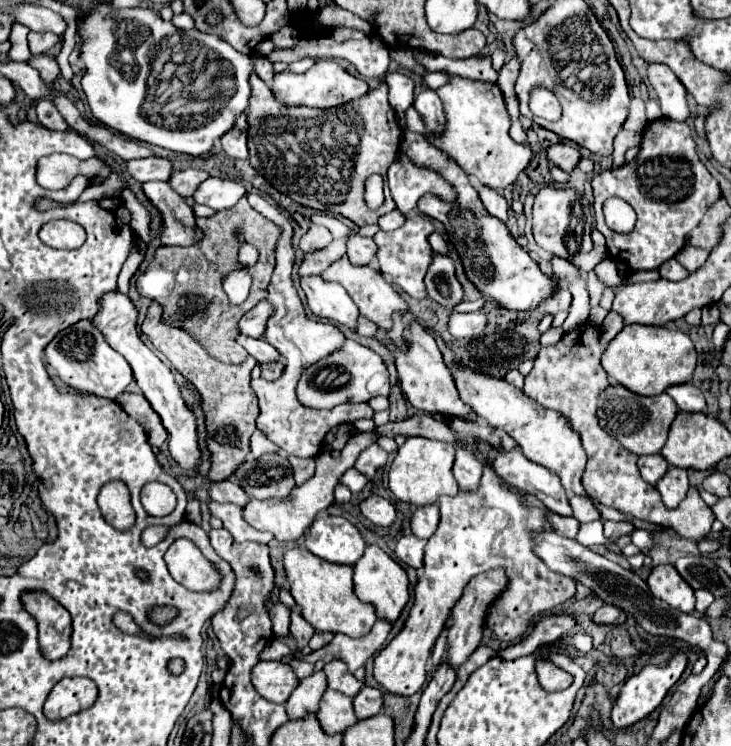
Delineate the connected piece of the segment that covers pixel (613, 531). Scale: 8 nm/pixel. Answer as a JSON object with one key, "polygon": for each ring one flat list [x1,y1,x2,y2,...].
{"polygon":[[605,520,603,526,605,526,605,536,609,538,619,538,635,528,631,522,613,522,613,520]]}

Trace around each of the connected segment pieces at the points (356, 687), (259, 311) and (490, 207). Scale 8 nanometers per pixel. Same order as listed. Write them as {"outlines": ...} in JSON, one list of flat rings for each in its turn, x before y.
{"outlines":[[[341,660,327,662,325,668,323,668,323,672,325,672,325,676,327,676,329,688,331,688,331,690,337,690,337,692,341,692,341,694,345,694,345,696,351,696,351,698,353,698,353,696,361,690,361,686,363,686,363,682,359,682,359,680,349,672,347,664,341,662]],[[265,300,259,302,249,312,243,314,243,318,239,320,239,332,247,334,251,338,261,338,261,332,265,330,265,320,267,320,269,312,271,312,269,302,265,302]],[[477,186,477,194,479,194,479,198,481,198,481,202,489,214,501,218,503,222,507,220,507,202,501,196,501,192,497,192,489,186]]]}

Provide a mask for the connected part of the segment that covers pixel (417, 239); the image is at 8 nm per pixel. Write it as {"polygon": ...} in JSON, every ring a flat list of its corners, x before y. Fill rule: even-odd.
{"polygon":[[411,214,401,228,397,228,393,232,379,230,373,237,378,247,376,257,380,272,385,274,385,278,389,278,391,284,395,284,401,290,405,290,411,298,419,298,421,300,421,298,427,296,425,284,423,284,423,276,427,272,427,266,429,266,429,260,431,260,431,252,433,252,429,242,427,242,427,236,433,230,435,228,433,228,429,218,425,218,421,214],[381,236,383,236,383,240,381,240]]}

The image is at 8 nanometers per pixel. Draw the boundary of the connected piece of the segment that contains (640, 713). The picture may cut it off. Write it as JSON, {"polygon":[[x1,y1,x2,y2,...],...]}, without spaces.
{"polygon":[[675,652,663,668,649,664,649,666,643,666,637,676,627,678,625,684,621,686,617,702,613,704,613,710,611,710,613,726,615,728,627,728,627,726,643,720,645,716,649,716,663,702,663,698,667,696,671,686,681,678,685,668,687,668,687,654,685,652]]}

